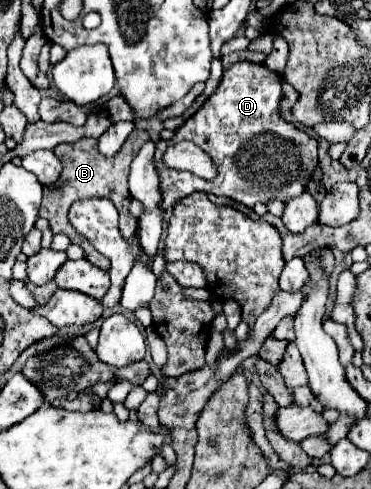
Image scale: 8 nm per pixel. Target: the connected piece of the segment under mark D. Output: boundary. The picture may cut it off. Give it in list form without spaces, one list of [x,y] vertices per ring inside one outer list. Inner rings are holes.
[[[233,63],[225,69],[217,91],[205,101],[203,107],[199,107],[195,115],[191,115],[191,119],[187,119],[175,131],[173,139],[157,143],[155,169],[161,181],[159,209],[163,213],[173,209],[179,199],[195,191],[225,195],[237,203],[243,203],[245,207],[253,207],[255,203],[269,203],[273,199],[287,203],[305,191],[315,167],[319,165],[319,143],[281,117],[281,83],[281,75],[261,63]],[[183,139],[195,141],[203,151],[211,155],[219,169],[219,175],[215,179],[205,181],[191,171],[167,169],[163,165],[165,149]]]

